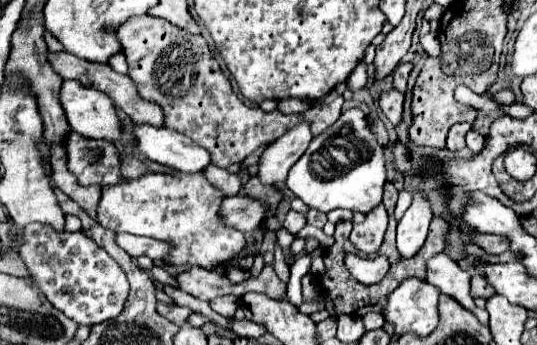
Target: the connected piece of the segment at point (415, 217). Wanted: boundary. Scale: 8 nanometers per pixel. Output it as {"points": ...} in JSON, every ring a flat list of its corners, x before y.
{"points":[[415,195,411,207,397,225,397,249,403,257,413,257,425,243,431,223,431,209,423,195]]}

